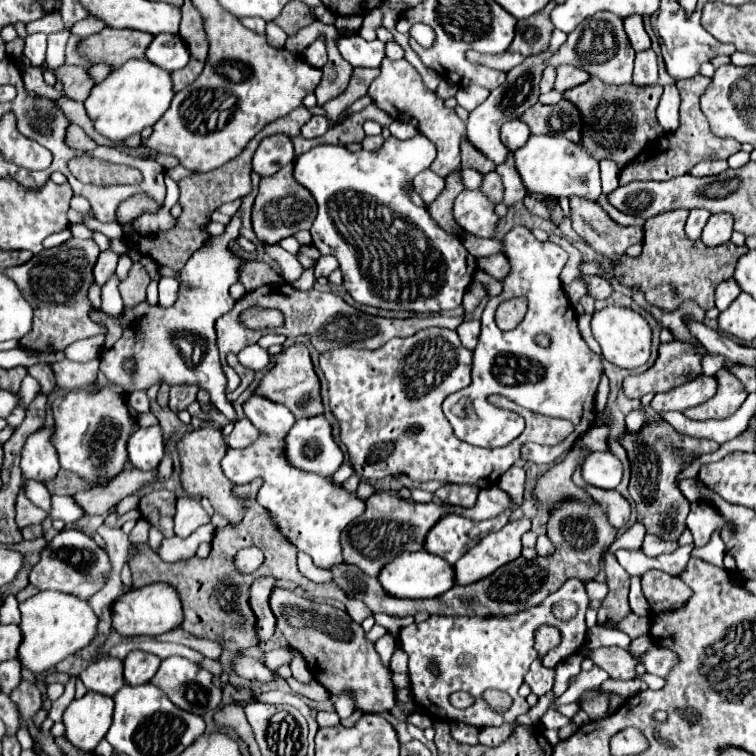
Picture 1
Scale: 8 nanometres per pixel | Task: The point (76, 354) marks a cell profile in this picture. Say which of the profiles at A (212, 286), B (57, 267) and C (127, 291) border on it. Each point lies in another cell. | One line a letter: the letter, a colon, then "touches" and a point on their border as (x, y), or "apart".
A: touches (102, 346)
B: touches (82, 339)
C: apart

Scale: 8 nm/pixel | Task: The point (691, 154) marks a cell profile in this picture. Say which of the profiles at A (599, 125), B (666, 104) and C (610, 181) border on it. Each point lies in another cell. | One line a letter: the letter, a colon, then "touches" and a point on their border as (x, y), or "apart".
A: touches (641, 150)
B: touches (678, 109)
C: touches (618, 176)

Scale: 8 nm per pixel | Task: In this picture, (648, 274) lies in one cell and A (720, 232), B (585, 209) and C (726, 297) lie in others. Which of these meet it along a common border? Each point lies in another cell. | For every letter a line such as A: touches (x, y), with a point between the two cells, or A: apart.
A: touches (713, 246)
B: touches (643, 234)
C: touches (716, 287)

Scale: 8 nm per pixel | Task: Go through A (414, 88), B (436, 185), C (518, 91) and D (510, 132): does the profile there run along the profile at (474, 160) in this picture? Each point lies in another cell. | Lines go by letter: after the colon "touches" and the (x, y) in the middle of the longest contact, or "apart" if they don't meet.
A: touches (460, 152)
B: apart
C: touches (480, 151)
D: apart

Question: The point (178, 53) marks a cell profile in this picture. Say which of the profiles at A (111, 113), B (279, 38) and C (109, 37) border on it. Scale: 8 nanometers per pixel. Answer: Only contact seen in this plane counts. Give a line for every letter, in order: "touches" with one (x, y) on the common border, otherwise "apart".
A: touches (157, 65)
B: apart
C: touches (148, 45)

